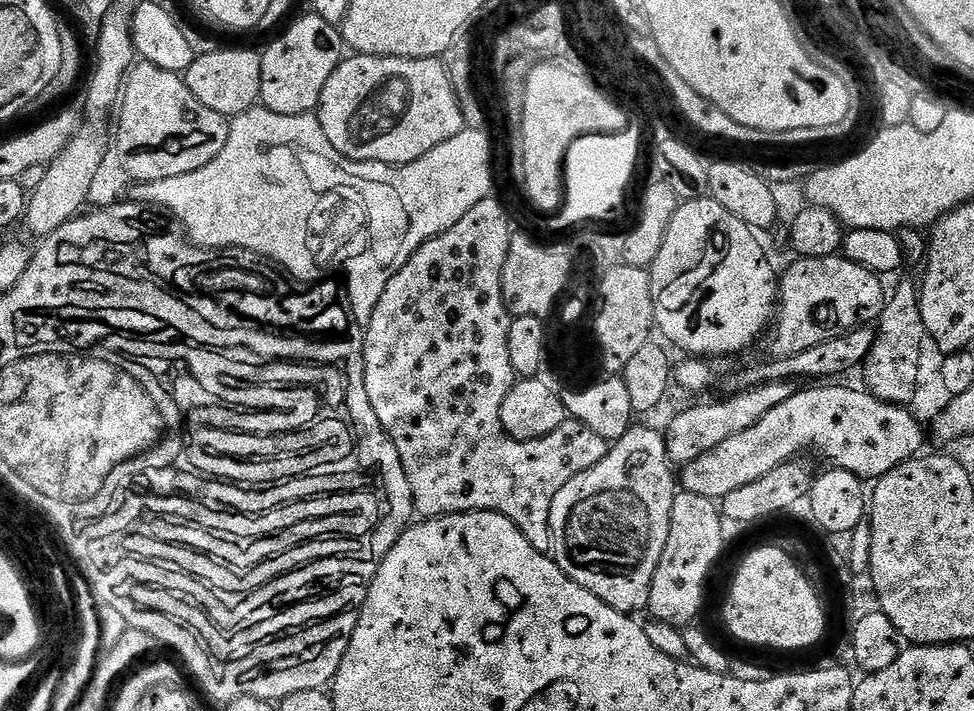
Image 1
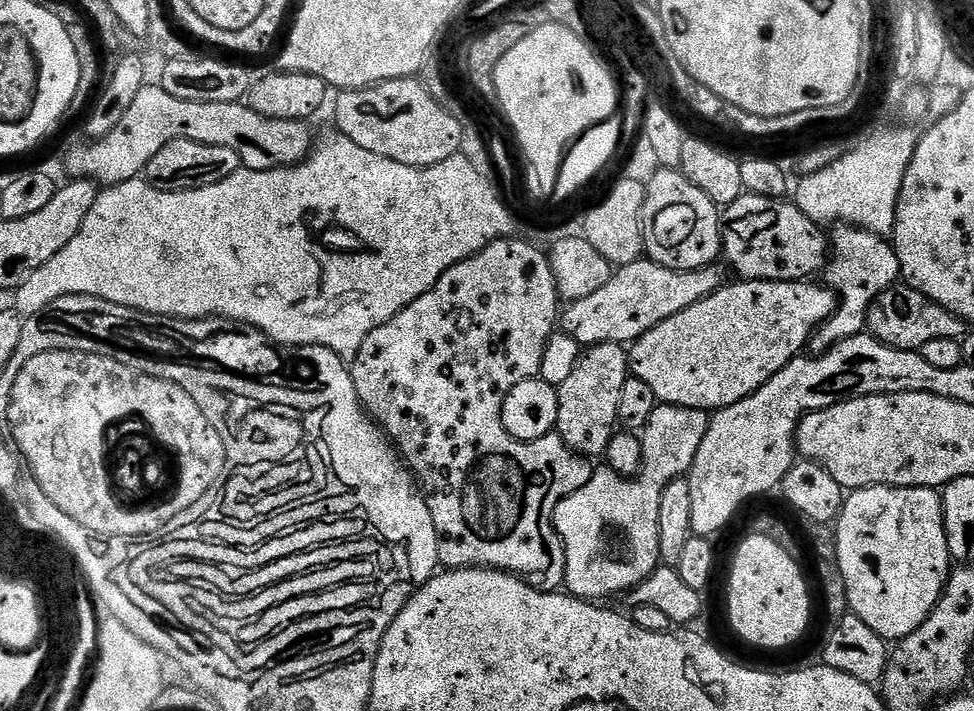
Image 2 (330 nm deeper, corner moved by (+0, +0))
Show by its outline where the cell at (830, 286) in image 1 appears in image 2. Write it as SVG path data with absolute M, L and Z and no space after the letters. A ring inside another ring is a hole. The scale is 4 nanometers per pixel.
M740 280L735 283L725 283L724 287L714 294L702 298L702 302L694 302L694 306L682 310L682 314L674 314L674 318L666 318L666 322L654 326L654 330L650 330L642 339L631 345L631 375L642 378L642 382L649 384L650 390L654 390L660 404L673 404L679 408L697 408L711 414L726 406L734 406L734 402L742 402L742 398L750 398L750 394L754 394L762 386L766 386L766 382L770 382L770 378L774 378L774 374L778 374L778 370L782 370L791 360L795 360L797 356L801 355L809 347L816 329L821 328L836 312L838 297L831 288L823 283L820 283L821 285L812 284L816 282L808 280Z

